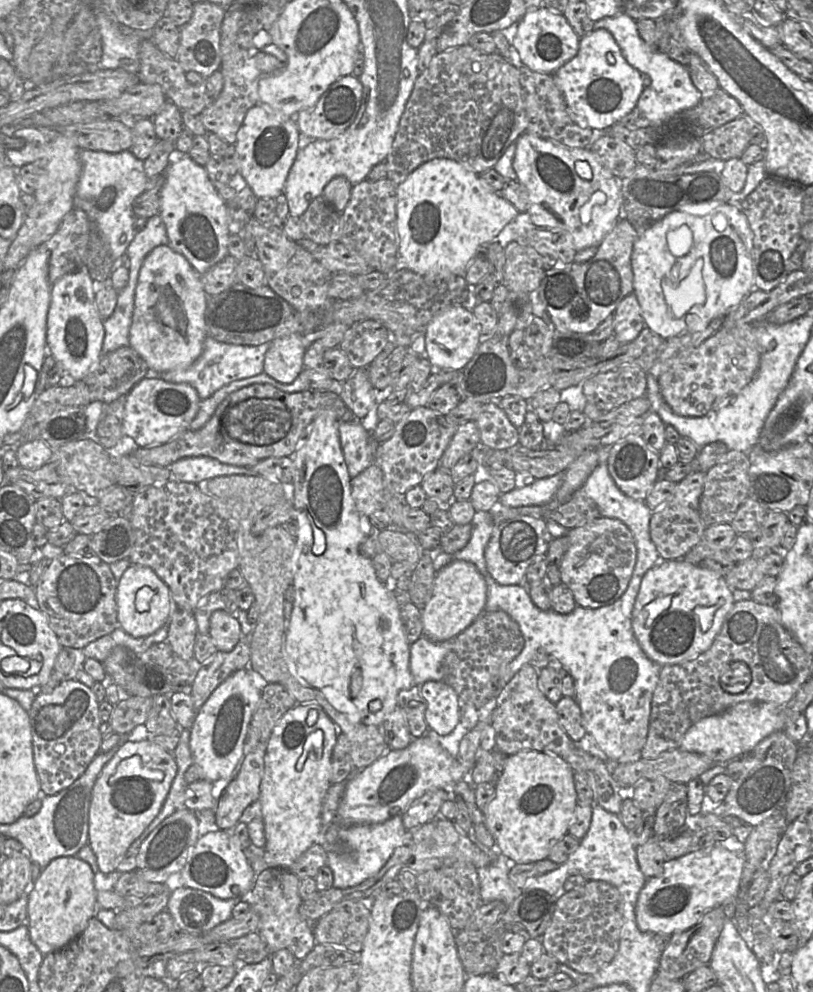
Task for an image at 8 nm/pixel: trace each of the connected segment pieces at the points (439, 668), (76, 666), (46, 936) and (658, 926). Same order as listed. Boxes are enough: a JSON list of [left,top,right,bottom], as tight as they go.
[[409,635,453,684],[39,648,84,693],[27,856,98,956],[635,844,744,936]]

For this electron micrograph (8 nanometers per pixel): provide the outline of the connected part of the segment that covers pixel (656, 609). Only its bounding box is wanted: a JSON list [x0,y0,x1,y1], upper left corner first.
[632,559,734,665]

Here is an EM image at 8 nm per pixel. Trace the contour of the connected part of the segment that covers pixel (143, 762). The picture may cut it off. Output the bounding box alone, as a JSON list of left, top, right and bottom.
[88,740,176,874]

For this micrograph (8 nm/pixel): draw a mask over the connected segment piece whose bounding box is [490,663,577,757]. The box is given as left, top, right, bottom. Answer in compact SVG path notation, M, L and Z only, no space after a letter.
M531 664L523 665L511 680L499 689L490 719L495 731L496 748L507 756L524 750L535 750L560 757L577 747L559 723L556 705L542 692L538 670Z

